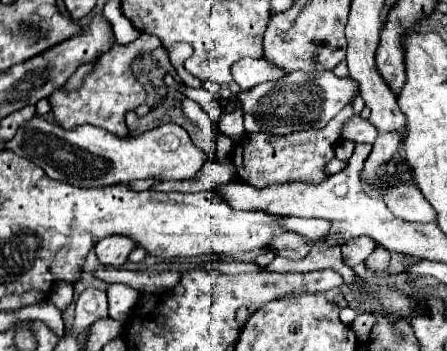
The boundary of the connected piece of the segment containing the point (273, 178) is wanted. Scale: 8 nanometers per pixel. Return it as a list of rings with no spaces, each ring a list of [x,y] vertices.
[[[351,104],[343,108],[323,130],[307,130],[307,132],[293,132],[287,136],[273,136],[273,134],[247,134],[241,142],[233,146],[231,160],[237,168],[237,176],[257,188],[269,184],[281,184],[285,180],[303,180],[309,184],[319,184],[325,180],[327,174],[323,172],[325,164],[335,156],[335,144],[341,140],[343,124],[353,116]]]

